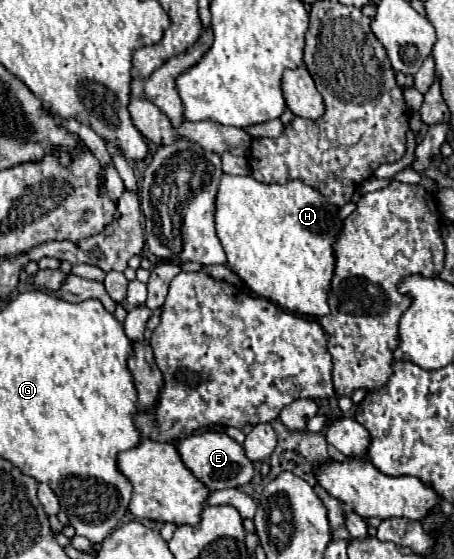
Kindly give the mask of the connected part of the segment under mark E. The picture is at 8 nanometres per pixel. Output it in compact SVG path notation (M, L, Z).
M204 432L188 436L184 442L178 444L178 452L184 464L194 472L194 476L202 480L210 490L238 488L242 484L248 484L254 474L254 466L246 458L244 448L236 440L232 440L226 432Z

